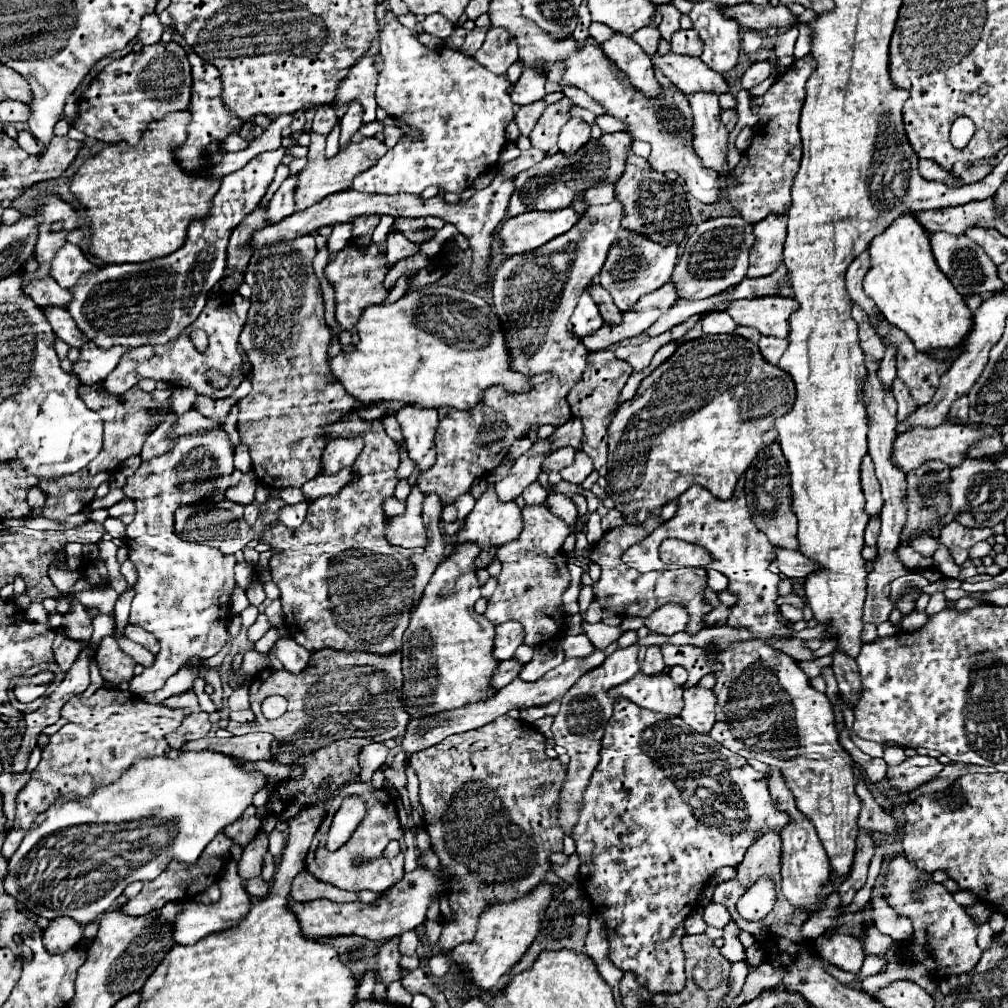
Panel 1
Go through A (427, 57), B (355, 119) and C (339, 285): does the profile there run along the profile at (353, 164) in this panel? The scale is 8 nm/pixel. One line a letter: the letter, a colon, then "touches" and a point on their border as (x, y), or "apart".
A: touches (368, 168)
B: touches (349, 139)
C: apart

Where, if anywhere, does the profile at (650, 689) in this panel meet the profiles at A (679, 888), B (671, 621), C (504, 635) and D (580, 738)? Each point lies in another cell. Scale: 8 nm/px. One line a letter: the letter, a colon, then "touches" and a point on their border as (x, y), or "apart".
A: touches (646, 708)
B: apart
C: apart
D: touches (620, 685)

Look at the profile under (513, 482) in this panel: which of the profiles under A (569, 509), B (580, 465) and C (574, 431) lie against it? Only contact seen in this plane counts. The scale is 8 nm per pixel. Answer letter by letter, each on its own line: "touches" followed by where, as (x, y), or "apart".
A: apart
B: apart
C: touches (549, 445)

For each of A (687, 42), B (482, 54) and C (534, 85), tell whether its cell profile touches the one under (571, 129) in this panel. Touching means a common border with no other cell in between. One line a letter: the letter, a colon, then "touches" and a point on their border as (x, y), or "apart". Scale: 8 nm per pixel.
A: apart
B: apart
C: apart

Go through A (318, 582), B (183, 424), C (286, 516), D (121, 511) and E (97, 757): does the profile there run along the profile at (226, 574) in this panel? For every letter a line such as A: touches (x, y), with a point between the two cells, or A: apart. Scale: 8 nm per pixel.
A: apart
B: touches (189, 433)
C: apart
D: touches (134, 509)
E: touches (132, 693)

